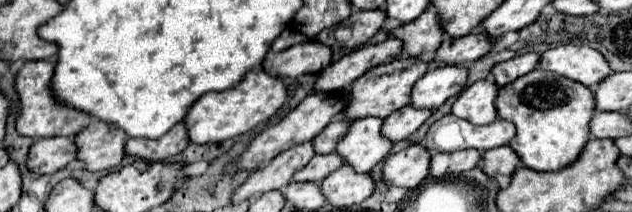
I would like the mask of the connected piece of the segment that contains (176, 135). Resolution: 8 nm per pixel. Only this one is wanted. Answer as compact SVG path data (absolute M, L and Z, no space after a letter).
M179 123L179 125L175 125L175 129L171 129L171 133L165 133L159 139L145 139L145 137L127 139L125 151L127 151L127 155L135 155L145 161L163 161L167 157L173 157L173 155L185 151L185 147L189 143L191 141L187 135L187 127L183 123Z

